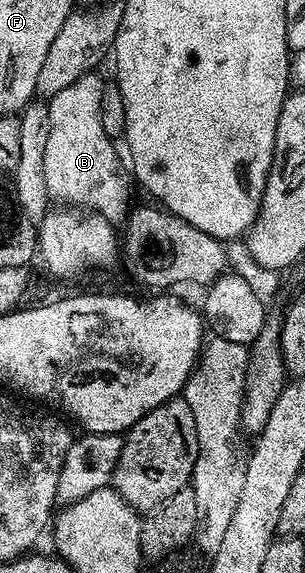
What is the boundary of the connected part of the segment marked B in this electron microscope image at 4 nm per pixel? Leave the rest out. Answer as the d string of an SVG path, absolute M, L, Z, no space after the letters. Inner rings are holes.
M95 73L82 75L73 81L73 85L69 85L69 89L61 89L61 93L49 100L45 185L52 193L67 191L73 202L80 203L75 205L96 215L103 215L113 225L119 225L128 218L133 183L125 170L124 160L122 163L115 152L116 144L107 136L105 129L101 129L99 114L104 80L97 76Z

